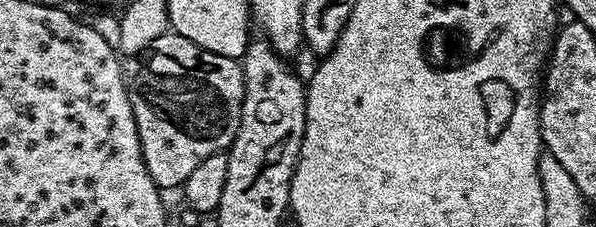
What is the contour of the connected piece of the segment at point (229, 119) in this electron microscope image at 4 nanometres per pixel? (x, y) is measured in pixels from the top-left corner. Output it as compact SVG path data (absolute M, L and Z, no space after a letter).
M173 30L151 42L148 51L137 58L125 61L124 75L128 102L132 102L132 114L136 118L136 130L140 134L140 150L148 174L159 189L182 186L192 170L206 158L225 153L240 130L240 110L244 106L244 74L238 60L204 50L188 38Z

